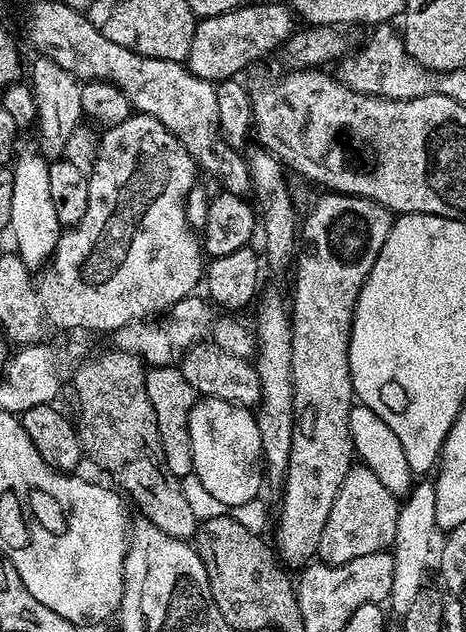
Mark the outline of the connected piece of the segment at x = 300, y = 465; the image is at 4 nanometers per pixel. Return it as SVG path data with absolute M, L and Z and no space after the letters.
M325 192L322 195L322 198L310 208L309 215L306 218L304 215L299 226L301 243L295 258L297 283L293 286L293 306L291 302L293 439L291 440L291 460L287 464L285 489L279 494L281 515L277 518L275 550L286 567L297 566L296 568L304 567L316 555L319 536L323 536L323 524L327 524L331 504L335 504L335 496L339 496L343 476L347 476L351 459L355 454L349 431L349 414L355 405L349 367L349 337L353 327L353 313L357 307L359 292L371 268L375 268L375 260L395 221L392 210L383 208L378 202L372 202L370 198L332 192Z

